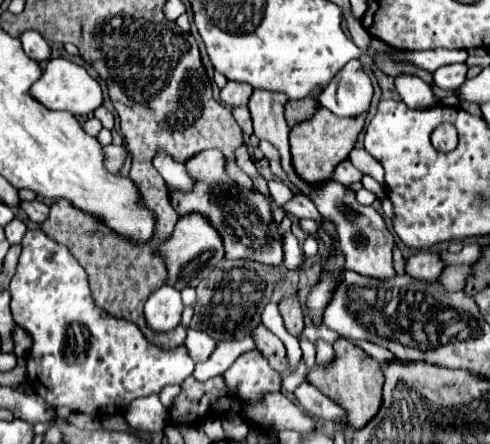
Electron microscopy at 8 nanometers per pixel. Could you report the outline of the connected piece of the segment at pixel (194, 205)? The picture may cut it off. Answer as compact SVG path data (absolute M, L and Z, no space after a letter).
M203 150L185 162L187 174L193 180L189 192L179 192L169 186L171 206L179 216L203 214L223 238L225 258L249 258L265 266L279 266L283 260L283 236L271 216L271 200L255 188L241 188L225 174L225 158L219 150Z

